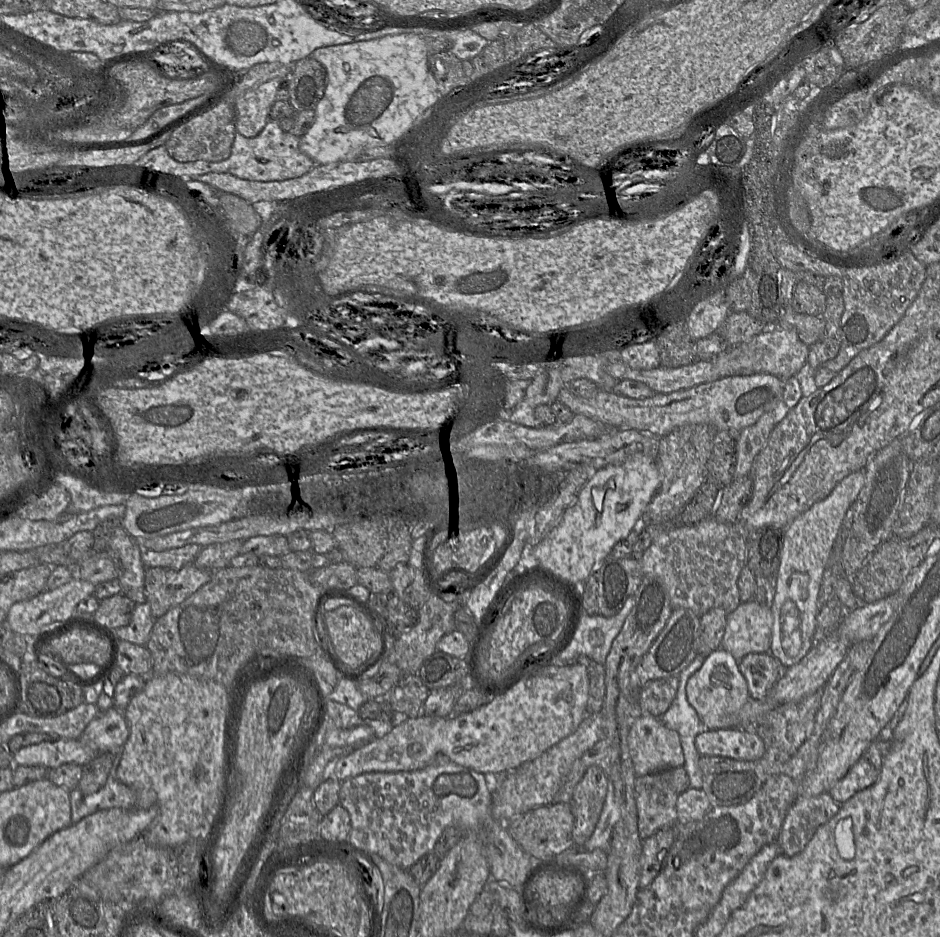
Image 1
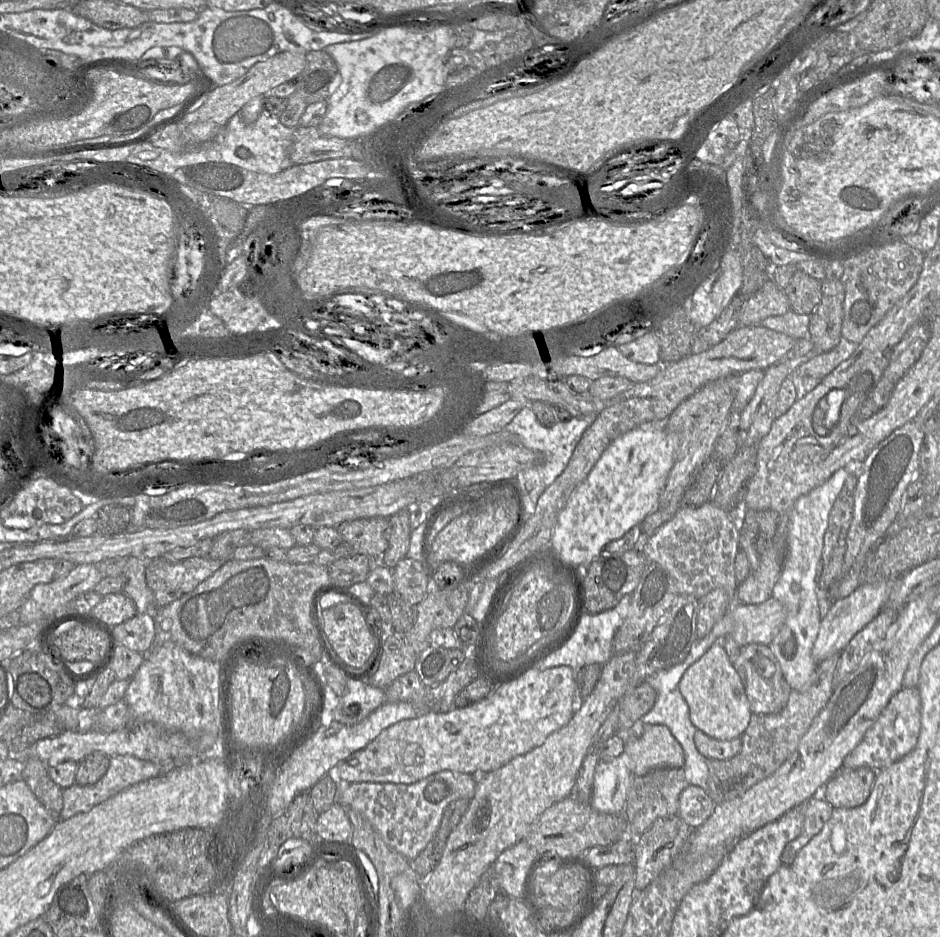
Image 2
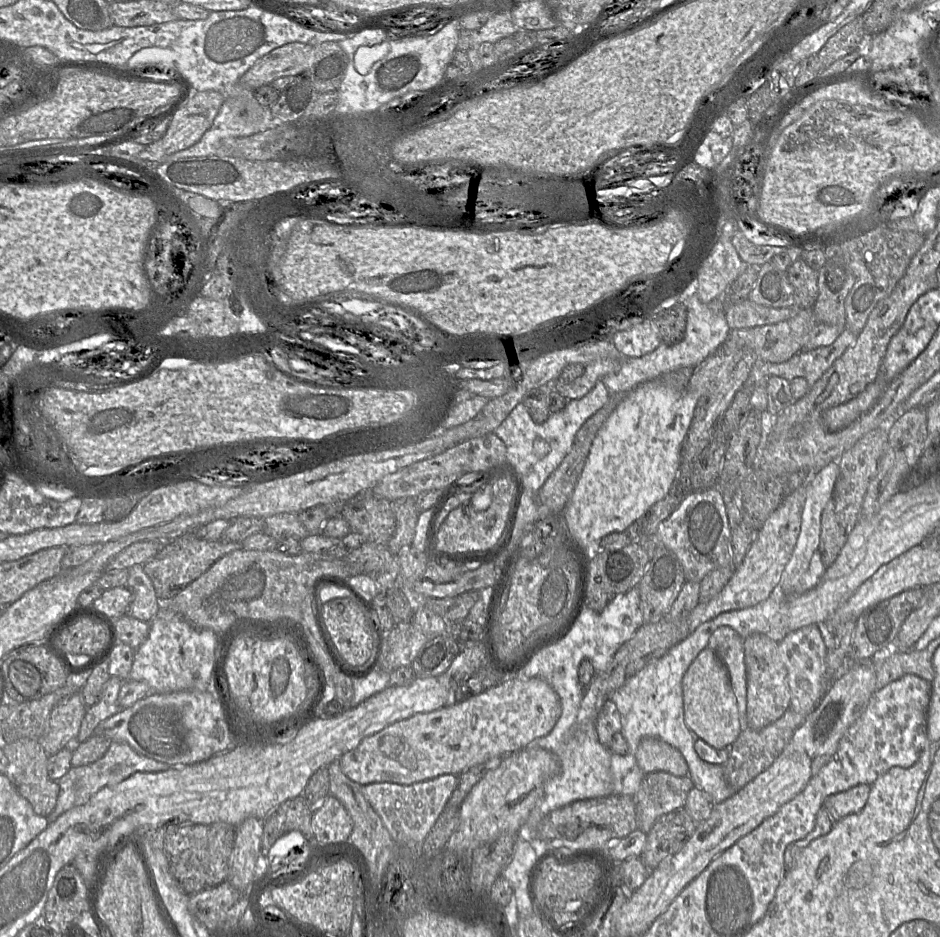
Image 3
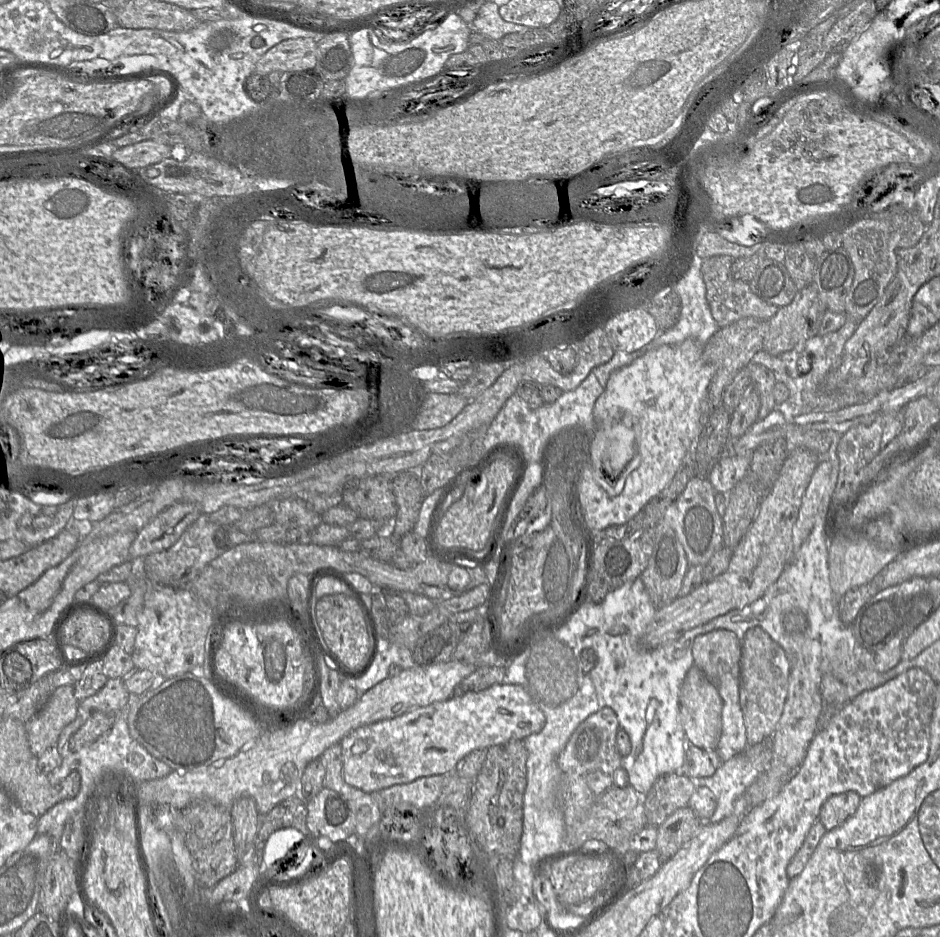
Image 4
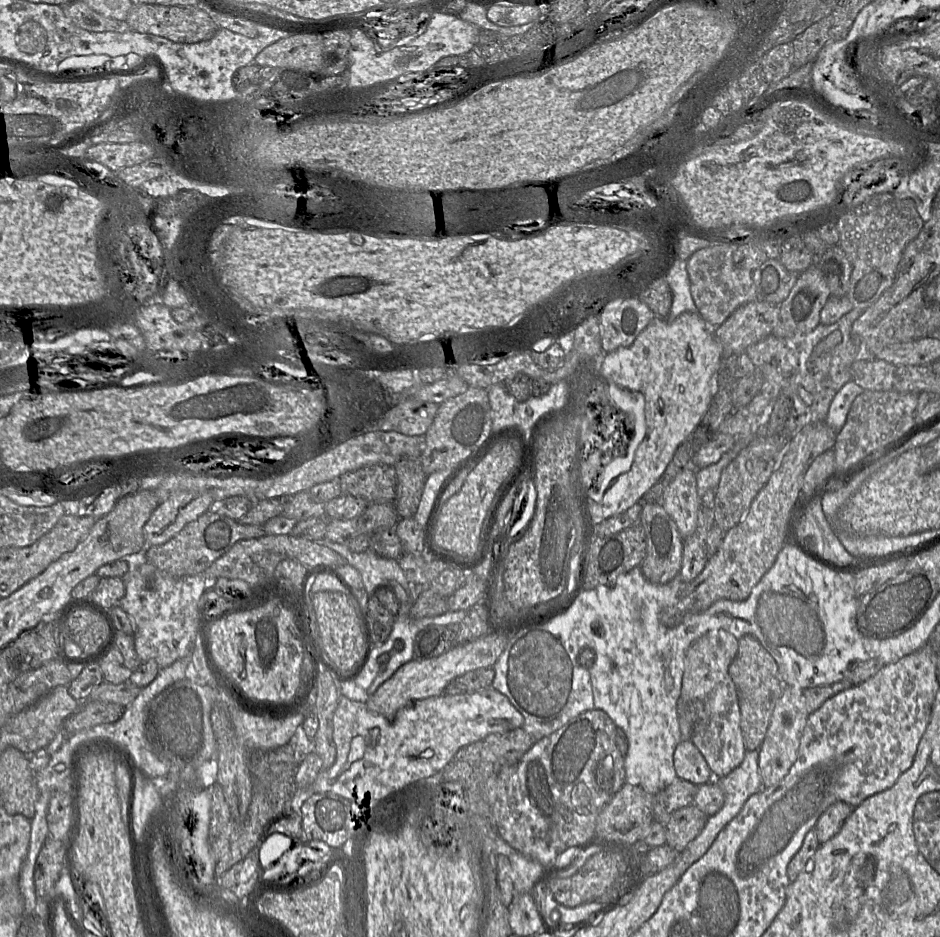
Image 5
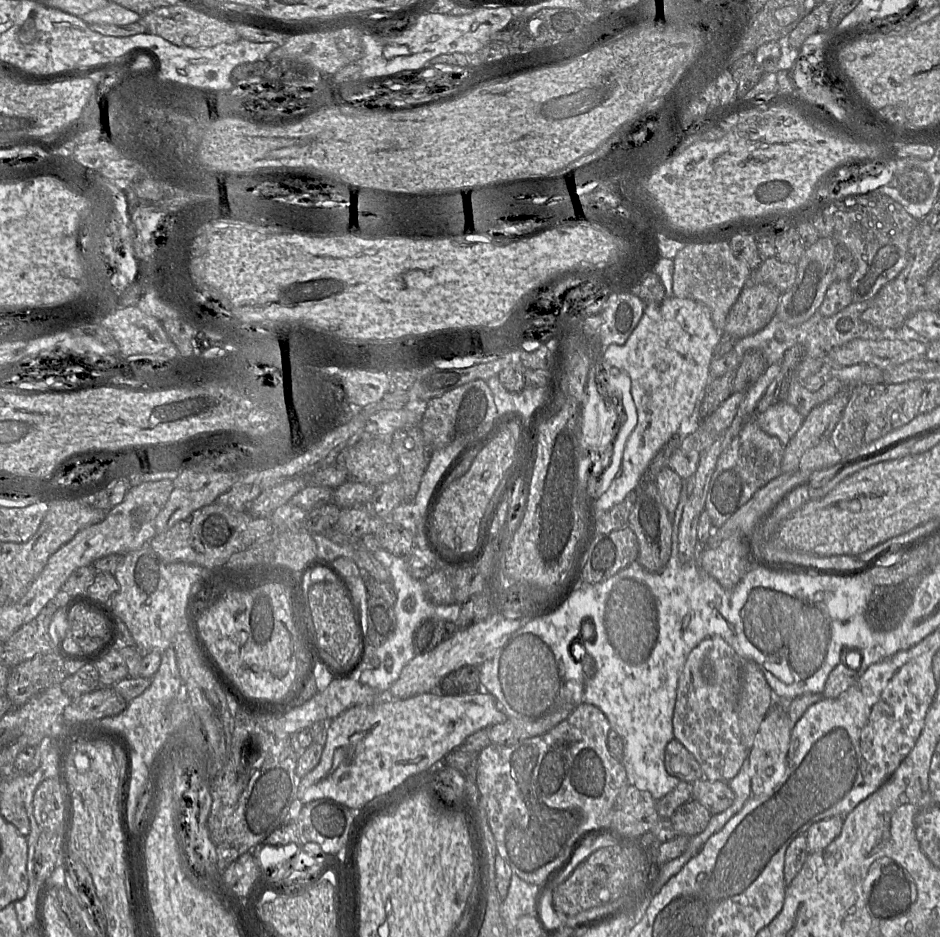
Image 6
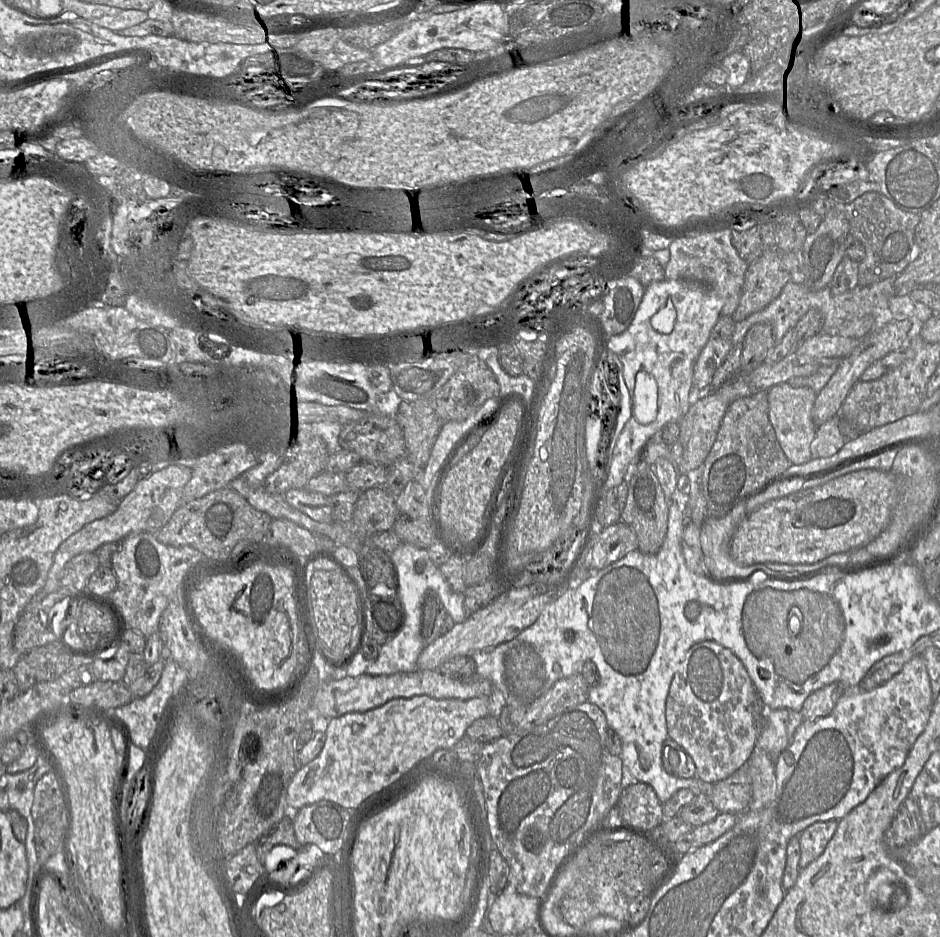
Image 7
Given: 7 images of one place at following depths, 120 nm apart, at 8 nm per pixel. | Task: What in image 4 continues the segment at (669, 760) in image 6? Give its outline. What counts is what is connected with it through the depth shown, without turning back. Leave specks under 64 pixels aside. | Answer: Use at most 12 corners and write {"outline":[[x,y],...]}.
{"outline":[[688,744],[682,771],[697,780],[722,763],[715,750]]}

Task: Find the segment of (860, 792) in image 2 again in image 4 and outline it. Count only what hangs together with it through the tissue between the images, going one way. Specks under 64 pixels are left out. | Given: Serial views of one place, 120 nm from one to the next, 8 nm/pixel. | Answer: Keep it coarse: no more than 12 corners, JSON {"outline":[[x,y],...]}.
{"outline":[[853,791],[833,795],[818,820],[833,830],[855,814],[861,800]]}

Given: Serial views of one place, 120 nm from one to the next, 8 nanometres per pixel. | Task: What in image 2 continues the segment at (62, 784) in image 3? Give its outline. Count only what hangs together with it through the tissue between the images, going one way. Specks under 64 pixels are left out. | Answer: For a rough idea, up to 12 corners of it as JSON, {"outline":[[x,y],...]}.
{"outline":[[109,757],[96,783],[63,789],[59,820],[87,812],[124,789],[161,775],[160,764]]}

